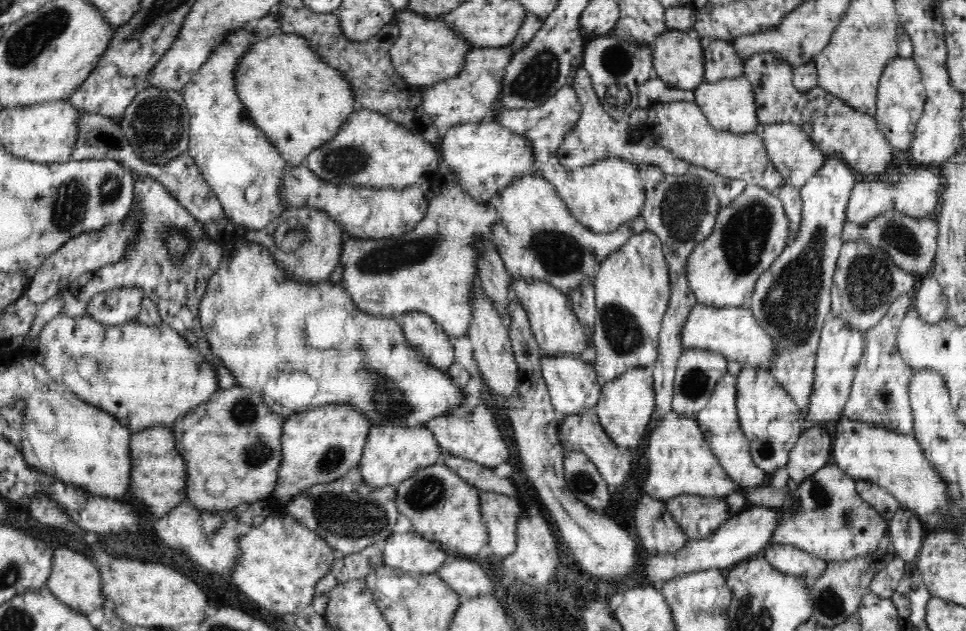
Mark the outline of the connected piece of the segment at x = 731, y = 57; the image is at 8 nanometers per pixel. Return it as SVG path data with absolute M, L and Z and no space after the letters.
M702 40L704 56L704 78L715 83L720 79L730 79L743 76L744 63L736 54L732 42L723 40Z

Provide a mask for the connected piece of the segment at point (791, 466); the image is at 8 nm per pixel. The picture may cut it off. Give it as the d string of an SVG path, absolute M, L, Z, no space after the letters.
M814 424L804 429L800 439L789 452L787 470L789 481L801 483L823 466L831 464L832 440L827 424Z

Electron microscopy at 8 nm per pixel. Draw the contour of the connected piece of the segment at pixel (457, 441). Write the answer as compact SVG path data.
M463 391L463 399L459 407L446 411L442 416L436 416L426 422L425 426L430 429L442 450L448 451L454 456L473 460L482 466L493 469L502 462L508 463L508 458L510 458L508 444L502 438L492 410L488 408L484 399L474 398L468 392Z

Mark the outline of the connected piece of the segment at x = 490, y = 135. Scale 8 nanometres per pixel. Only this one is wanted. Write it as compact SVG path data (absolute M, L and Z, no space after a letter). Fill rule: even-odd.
M494 119L448 127L443 130L437 147L441 160L457 176L463 190L477 202L496 199L507 184L515 183L522 175L541 176L535 167L531 142Z

